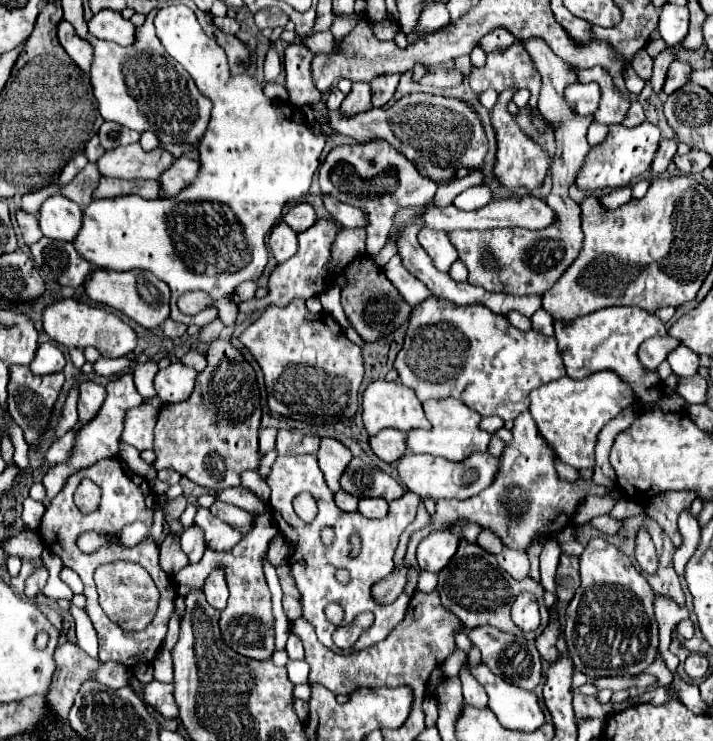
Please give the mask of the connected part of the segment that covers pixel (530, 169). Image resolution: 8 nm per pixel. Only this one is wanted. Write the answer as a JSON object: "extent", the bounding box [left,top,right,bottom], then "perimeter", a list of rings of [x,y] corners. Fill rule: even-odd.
{"extent":[492,89,550,191],"perimeter":[[[508,89],[508,91],[502,91],[494,109],[492,109],[492,127],[496,131],[496,143],[498,143],[498,151],[496,151],[496,163],[494,163],[494,179],[504,185],[506,189],[514,191],[518,187],[526,187],[526,189],[536,189],[544,183],[546,175],[548,175],[548,169],[550,169],[550,155],[536,143],[532,141],[520,127],[518,123],[512,119],[512,115],[508,113],[506,109],[506,103],[514,97],[516,89]]]}

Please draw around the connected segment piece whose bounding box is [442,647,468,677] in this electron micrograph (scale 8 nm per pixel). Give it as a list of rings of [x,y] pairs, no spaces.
[[[456,647],[454,653],[448,657],[448,663],[442,665],[444,677],[454,677],[454,675],[458,675],[460,669],[462,669],[462,663],[464,663],[464,661],[468,661],[468,655],[466,655],[460,647]]]

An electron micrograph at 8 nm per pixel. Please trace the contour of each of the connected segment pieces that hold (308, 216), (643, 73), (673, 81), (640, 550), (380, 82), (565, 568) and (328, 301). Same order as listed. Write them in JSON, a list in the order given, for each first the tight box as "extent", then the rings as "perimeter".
[{"extent":[284,203,316,233],"perimeter":[[[298,203],[294,205],[286,215],[284,215],[284,221],[296,231],[296,233],[302,233],[306,231],[308,227],[312,227],[316,223],[316,211],[310,203]]]},{"extent":[630,49,652,81],"perimeter":[[[644,49],[634,55],[634,59],[630,61],[630,65],[634,67],[634,71],[636,71],[644,81],[650,79],[650,75],[652,75],[652,57],[650,57]]]},{"extent":[664,61,692,95],"perimeter":[[[674,61],[670,63],[670,69],[668,69],[668,77],[666,77],[666,85],[664,85],[664,95],[670,95],[672,91],[680,89],[684,83],[690,81],[690,73],[692,73],[692,67],[684,61]]]},{"extent":[636,531,658,575],"perimeter":[[[640,531],[638,533],[638,541],[636,541],[636,561],[650,575],[656,573],[656,569],[658,569],[656,549],[654,549],[654,543],[652,543],[648,531]]]},{"extent":[372,75,400,107],"perimeter":[[[382,75],[380,79],[372,79],[372,107],[384,107],[392,97],[398,87],[400,77],[398,75]]]},{"extent":[556,555,580,603],"perimeter":[[[560,555],[558,571],[556,571],[556,585],[558,585],[558,601],[570,603],[574,597],[574,591],[580,587],[580,573],[578,573],[578,557]]]},{"extent":[318,286,364,347],"perimeter":[[[339,286],[328,287],[324,293],[321,293],[318,296],[320,300],[323,311],[325,313],[330,313],[333,315],[334,319],[339,323],[339,325],[344,329],[345,335],[355,343],[356,345],[362,347],[364,345],[364,341],[361,337],[356,333],[356,331],[351,326],[350,322],[346,318],[343,307],[340,302],[341,297],[341,289]]]}]

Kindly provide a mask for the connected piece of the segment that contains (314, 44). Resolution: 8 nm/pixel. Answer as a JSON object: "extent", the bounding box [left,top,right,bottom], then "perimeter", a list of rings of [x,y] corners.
{"extent":[300,31,338,55],"perimeter":[[[322,31],[322,33],[316,33],[316,35],[312,35],[310,39],[306,37],[306,39],[300,39],[310,51],[312,51],[312,55],[318,55],[318,53],[330,53],[330,51],[336,51],[338,47],[336,47],[336,41],[334,41],[334,35],[330,33],[330,31]]]}

